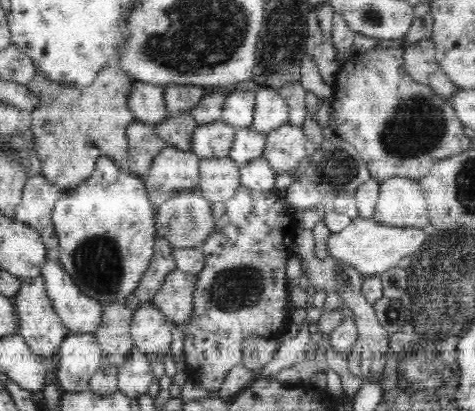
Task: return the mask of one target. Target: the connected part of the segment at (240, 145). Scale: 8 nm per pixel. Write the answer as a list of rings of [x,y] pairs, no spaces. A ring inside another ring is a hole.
[[[253,128],[235,130],[235,140],[229,158],[238,166],[248,165],[252,160],[263,157],[267,136]]]

